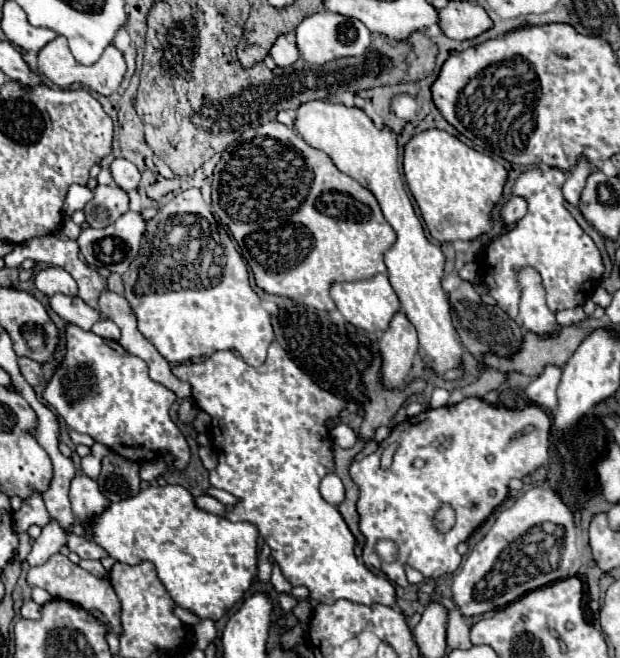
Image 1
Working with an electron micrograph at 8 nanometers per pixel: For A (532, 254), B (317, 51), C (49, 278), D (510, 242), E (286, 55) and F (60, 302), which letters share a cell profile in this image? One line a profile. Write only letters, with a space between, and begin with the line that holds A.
A D
B
C
E
F

